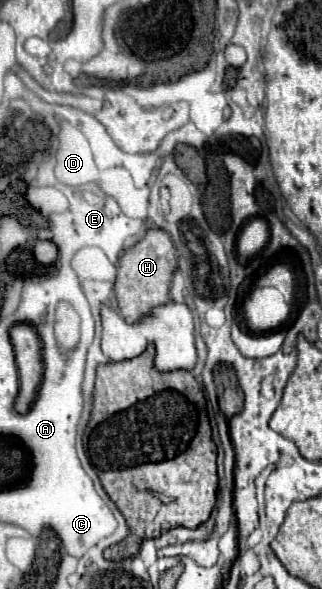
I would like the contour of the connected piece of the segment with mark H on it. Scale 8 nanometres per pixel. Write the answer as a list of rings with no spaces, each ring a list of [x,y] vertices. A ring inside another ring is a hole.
[[[148,229],[140,243],[124,251],[118,263],[116,299],[120,313],[128,323],[136,323],[148,317],[154,307],[170,301],[170,283],[174,269],[176,269],[176,253],[170,235],[164,229]]]

